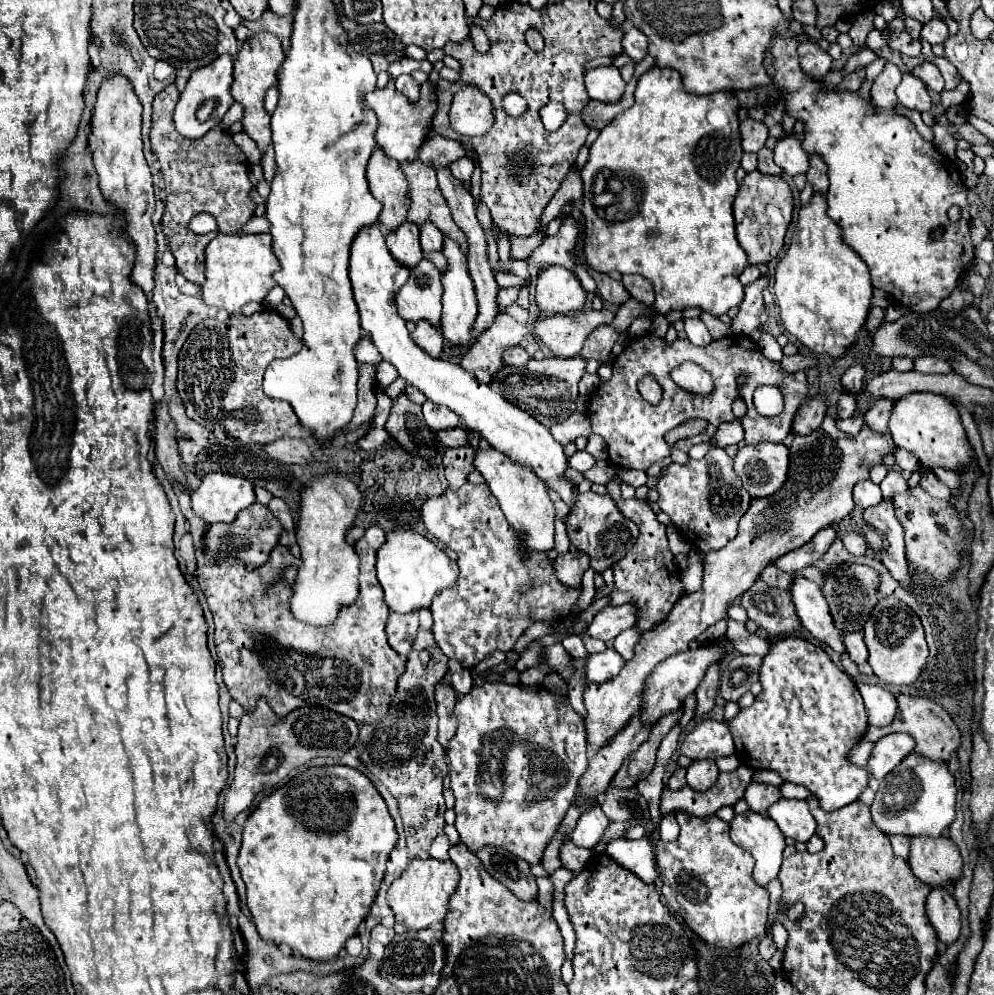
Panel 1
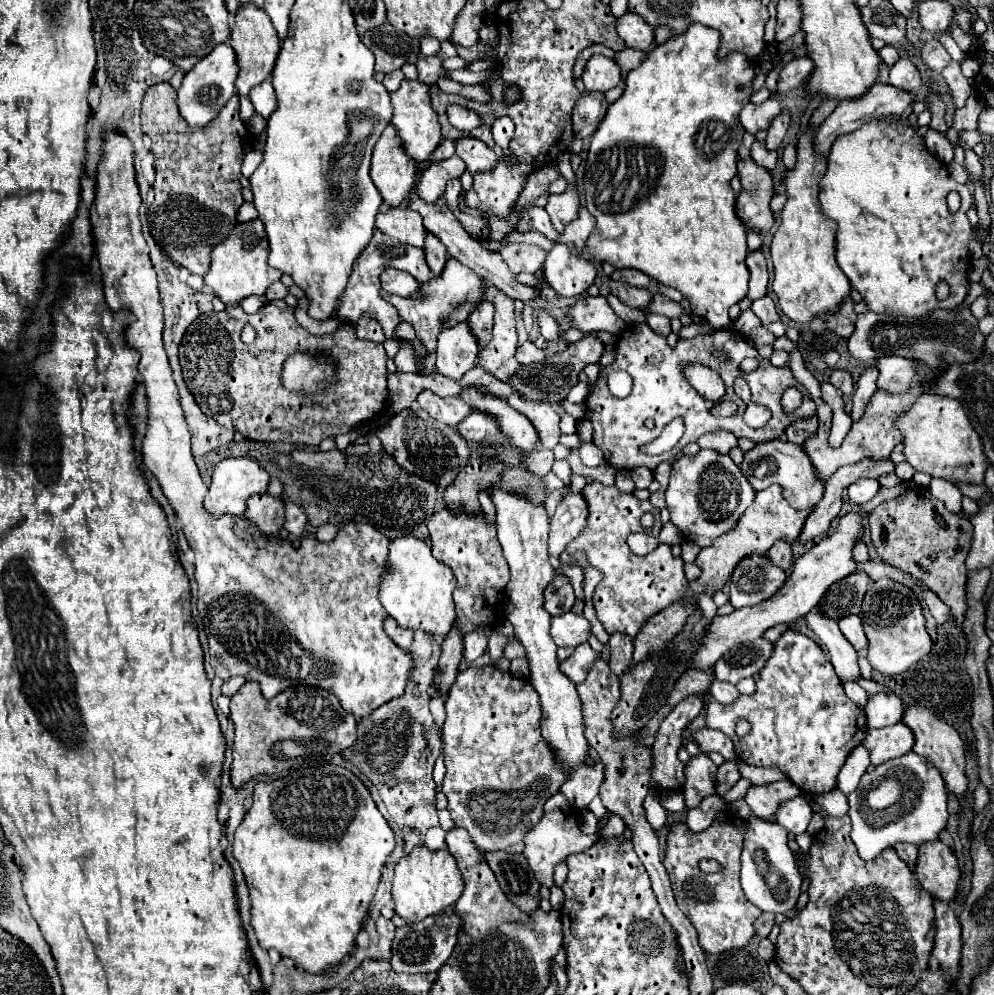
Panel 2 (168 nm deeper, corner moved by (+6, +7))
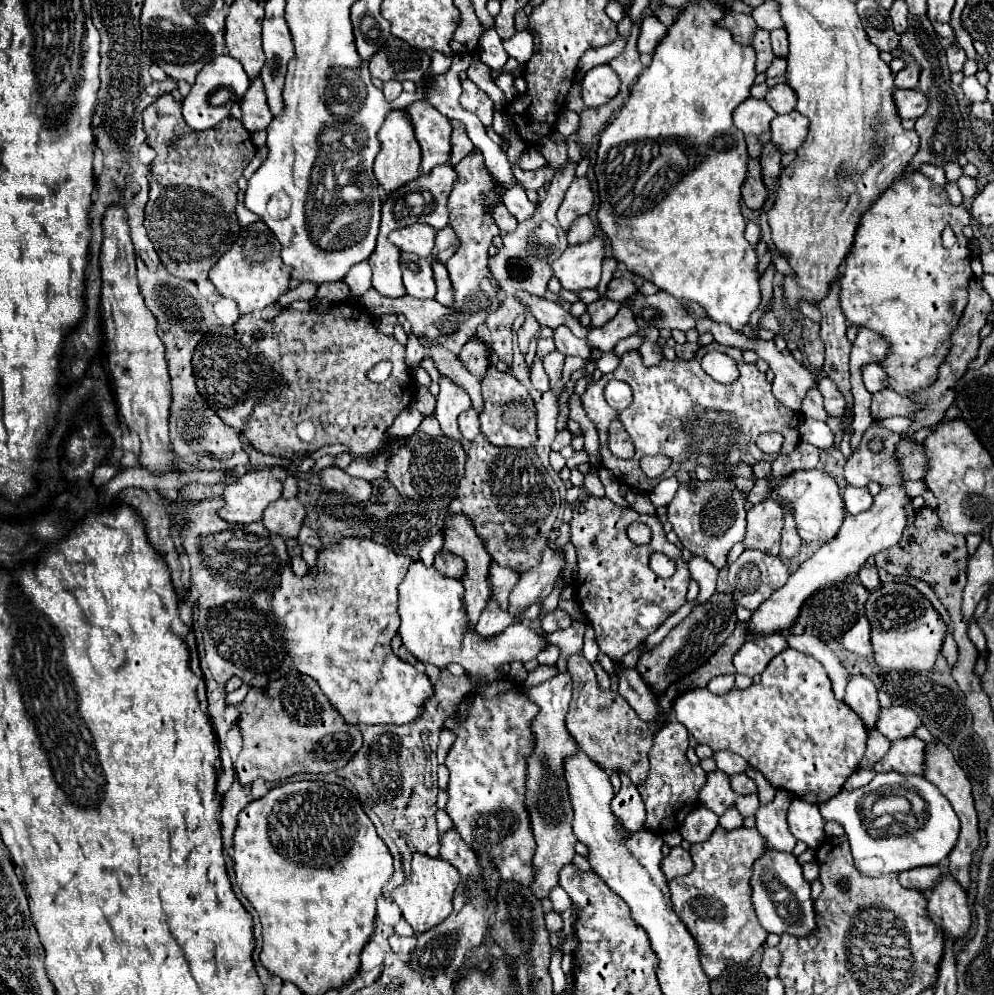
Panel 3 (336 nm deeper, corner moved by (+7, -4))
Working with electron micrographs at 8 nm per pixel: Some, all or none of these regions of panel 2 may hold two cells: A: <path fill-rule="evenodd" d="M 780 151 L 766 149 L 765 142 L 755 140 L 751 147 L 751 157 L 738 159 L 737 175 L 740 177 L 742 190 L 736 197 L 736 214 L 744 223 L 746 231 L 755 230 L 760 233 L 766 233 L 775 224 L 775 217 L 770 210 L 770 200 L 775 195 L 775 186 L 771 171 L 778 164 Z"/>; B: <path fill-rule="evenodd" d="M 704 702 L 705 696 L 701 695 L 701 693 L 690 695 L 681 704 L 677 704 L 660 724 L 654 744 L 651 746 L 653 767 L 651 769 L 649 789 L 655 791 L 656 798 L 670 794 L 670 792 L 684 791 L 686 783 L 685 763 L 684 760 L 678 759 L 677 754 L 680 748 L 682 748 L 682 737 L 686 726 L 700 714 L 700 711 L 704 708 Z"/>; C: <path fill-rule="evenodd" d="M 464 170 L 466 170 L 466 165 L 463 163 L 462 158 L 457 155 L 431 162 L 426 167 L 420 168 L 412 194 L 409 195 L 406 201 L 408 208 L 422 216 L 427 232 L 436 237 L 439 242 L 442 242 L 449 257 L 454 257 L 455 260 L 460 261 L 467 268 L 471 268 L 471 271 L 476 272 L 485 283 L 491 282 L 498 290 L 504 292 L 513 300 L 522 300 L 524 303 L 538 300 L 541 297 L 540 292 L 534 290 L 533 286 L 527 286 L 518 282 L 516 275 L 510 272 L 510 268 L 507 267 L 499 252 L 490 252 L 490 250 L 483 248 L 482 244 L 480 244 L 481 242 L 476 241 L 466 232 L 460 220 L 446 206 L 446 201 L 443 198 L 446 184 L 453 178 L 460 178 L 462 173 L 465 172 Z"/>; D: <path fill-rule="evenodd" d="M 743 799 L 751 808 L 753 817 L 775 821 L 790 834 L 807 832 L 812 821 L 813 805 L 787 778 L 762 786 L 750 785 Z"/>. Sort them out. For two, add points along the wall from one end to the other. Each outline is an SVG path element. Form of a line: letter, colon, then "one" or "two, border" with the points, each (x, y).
A: two, border (751, 156), (759, 165), (770, 171)
B: one
C: two, border (412, 194), (427, 202), (433, 202), (440, 197), (442, 198)
D: two, border (801, 794), (786, 799), (779, 806), (775, 814), (775, 820)

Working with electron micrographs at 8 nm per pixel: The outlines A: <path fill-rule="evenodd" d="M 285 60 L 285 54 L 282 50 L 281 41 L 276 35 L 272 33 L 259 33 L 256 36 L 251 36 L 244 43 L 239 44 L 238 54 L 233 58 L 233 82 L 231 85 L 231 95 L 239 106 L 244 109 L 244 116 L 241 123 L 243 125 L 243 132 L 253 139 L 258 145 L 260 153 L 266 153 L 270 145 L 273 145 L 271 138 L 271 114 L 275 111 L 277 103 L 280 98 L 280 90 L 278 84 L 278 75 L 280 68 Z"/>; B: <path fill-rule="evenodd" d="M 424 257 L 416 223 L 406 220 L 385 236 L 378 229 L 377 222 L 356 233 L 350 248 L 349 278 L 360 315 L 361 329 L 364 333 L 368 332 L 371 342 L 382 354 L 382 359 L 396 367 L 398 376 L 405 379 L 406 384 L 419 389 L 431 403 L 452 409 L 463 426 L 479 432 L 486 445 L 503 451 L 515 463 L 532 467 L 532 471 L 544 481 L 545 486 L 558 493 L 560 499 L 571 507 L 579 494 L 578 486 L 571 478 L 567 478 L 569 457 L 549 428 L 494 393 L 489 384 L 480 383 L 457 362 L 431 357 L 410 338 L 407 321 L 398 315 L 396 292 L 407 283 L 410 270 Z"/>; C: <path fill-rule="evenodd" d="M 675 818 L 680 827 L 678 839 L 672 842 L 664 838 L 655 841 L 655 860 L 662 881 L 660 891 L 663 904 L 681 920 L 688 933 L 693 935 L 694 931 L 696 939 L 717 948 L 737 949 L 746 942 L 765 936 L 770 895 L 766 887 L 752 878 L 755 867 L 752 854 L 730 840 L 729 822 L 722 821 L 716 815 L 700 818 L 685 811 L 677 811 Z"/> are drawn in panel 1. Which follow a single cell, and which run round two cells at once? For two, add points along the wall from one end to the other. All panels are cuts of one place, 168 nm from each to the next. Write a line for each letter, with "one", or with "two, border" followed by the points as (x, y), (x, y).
A: two, border (277, 84), (274, 84), (263, 98), (264, 108), (270, 114)
B: two, border (385, 236), (384, 242), (388, 252), (401, 266), (405, 266), (409, 270)
C: one

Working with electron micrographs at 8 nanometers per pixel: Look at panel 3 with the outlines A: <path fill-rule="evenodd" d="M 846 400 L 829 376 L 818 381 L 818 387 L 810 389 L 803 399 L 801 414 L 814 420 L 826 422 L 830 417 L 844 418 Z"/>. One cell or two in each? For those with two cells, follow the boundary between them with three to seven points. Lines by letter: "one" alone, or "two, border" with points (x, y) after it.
A: two, border (818, 387), (823, 399), (824, 408), (830, 416)

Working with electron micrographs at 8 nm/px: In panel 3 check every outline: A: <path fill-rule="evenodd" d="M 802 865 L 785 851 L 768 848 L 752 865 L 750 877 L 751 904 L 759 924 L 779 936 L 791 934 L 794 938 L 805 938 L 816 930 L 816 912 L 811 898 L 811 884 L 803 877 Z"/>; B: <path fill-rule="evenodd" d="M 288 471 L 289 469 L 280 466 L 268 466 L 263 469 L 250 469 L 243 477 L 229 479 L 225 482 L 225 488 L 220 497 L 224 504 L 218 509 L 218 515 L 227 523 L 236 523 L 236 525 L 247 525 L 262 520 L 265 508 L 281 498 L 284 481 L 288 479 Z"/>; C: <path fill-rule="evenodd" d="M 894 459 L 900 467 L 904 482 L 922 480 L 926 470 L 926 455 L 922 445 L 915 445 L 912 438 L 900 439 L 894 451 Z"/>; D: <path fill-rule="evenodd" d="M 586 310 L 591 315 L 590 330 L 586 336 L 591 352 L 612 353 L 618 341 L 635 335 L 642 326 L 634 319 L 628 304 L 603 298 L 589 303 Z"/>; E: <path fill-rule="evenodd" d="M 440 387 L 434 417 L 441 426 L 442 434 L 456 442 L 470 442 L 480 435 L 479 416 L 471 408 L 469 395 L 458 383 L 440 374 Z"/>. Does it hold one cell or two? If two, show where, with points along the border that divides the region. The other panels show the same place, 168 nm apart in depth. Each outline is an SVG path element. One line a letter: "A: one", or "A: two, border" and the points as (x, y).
A: one
B: one
C: one
D: two, border (621, 304), (609, 320), (600, 326), (590, 328)
E: two, border (470, 408), (456, 418), (458, 431), (464, 442)

